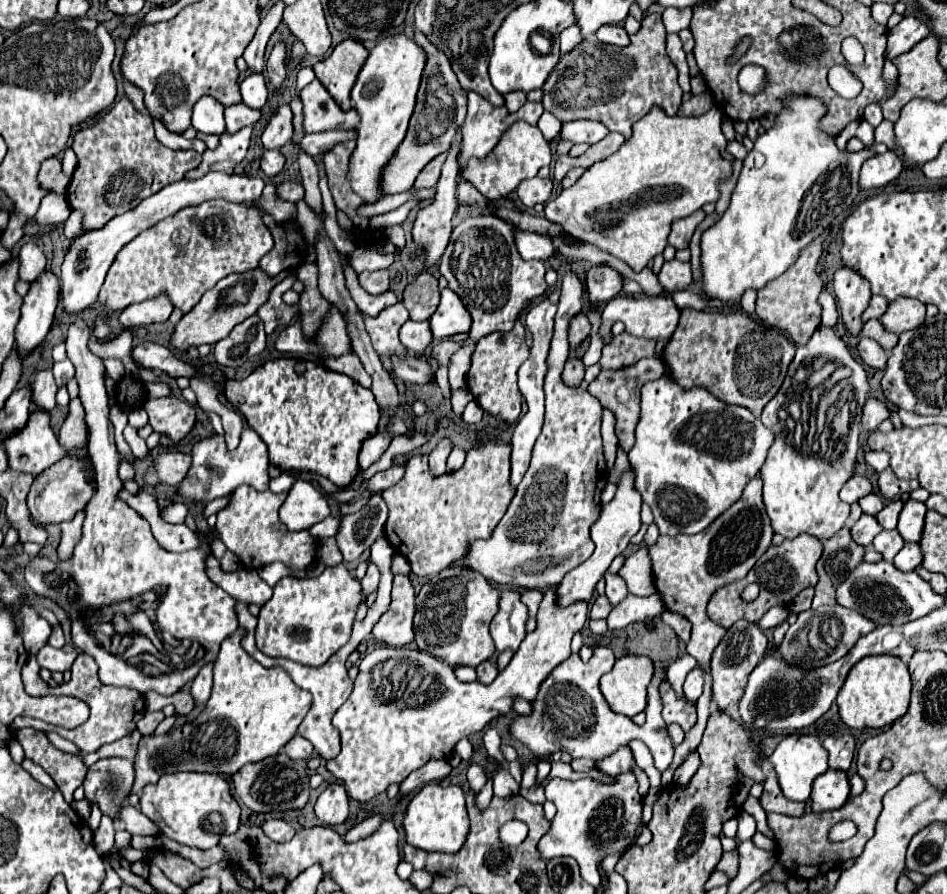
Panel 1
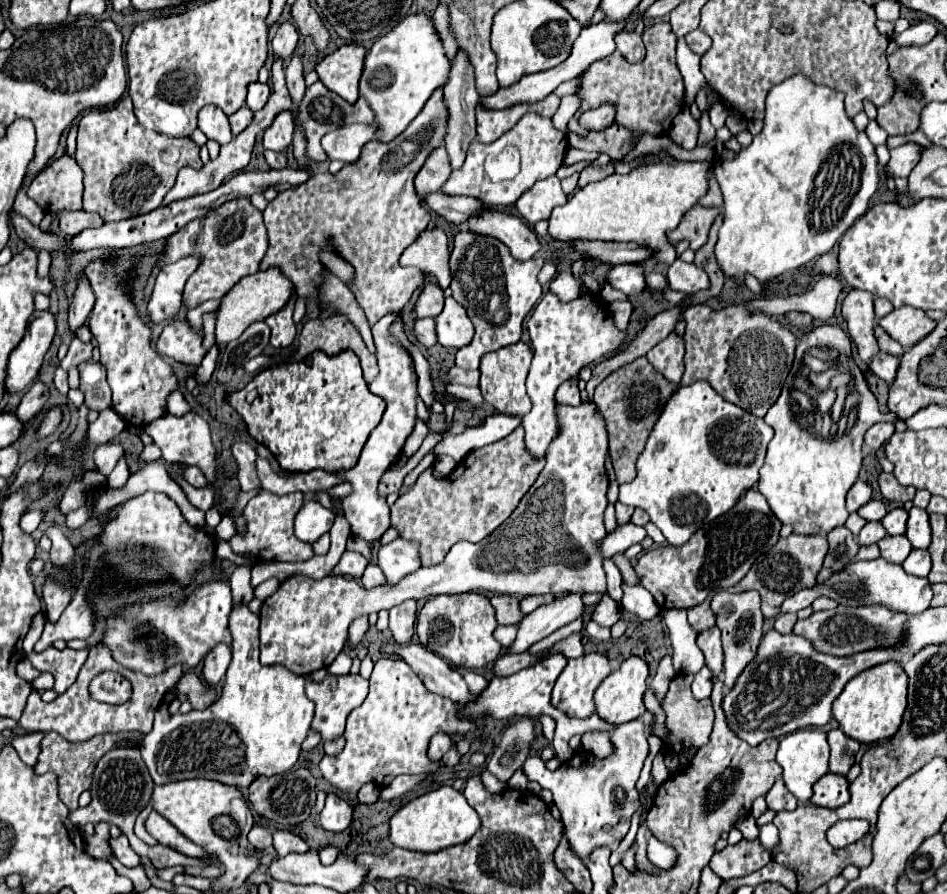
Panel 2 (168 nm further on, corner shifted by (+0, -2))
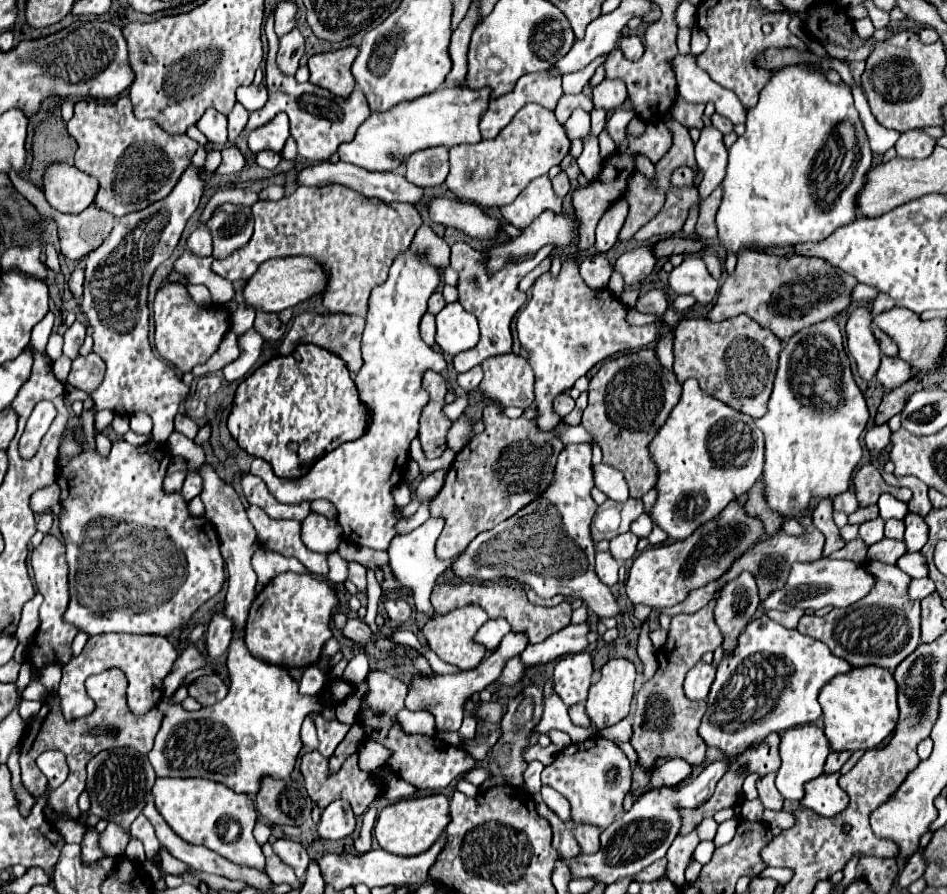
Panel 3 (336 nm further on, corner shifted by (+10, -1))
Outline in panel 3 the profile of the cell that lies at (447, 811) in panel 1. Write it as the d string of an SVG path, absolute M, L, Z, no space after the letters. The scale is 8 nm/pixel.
M443 793L417 797L417 799L403 799L393 805L387 805L377 821L375 821L375 837L377 843L395 855L419 855L427 851L439 835L443 835L445 827L449 823L449 799Z

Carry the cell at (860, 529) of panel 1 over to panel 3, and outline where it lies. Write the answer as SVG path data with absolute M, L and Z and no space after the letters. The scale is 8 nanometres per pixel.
M877 517L873 521L867 521L867 523L861 523L859 525L859 537L867 545L873 545L873 543L877 543L877 541L883 539L883 525L885 525L885 521L881 517Z

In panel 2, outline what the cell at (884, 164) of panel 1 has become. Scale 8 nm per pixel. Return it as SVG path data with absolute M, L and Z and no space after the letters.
M907 142L903 146L897 146L891 150L891 160L889 160L889 178L907 178L909 172L915 168L915 164L919 162L921 158L921 152L923 152L923 146L915 144L915 142Z

